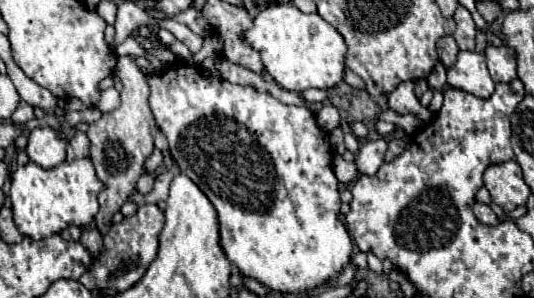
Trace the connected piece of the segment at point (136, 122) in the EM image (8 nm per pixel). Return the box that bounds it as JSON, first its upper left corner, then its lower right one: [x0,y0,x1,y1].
[87,56,157,234]

